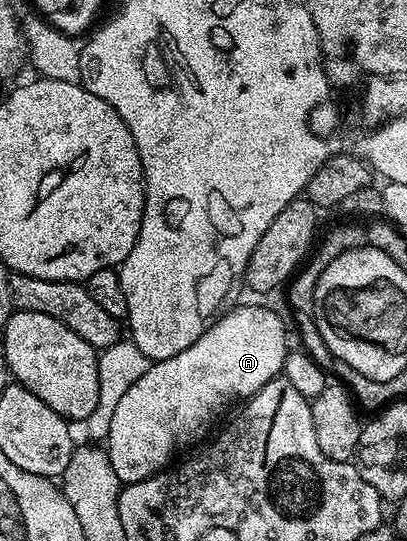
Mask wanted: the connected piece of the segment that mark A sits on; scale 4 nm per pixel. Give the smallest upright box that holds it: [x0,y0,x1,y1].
[105,307,289,484]

